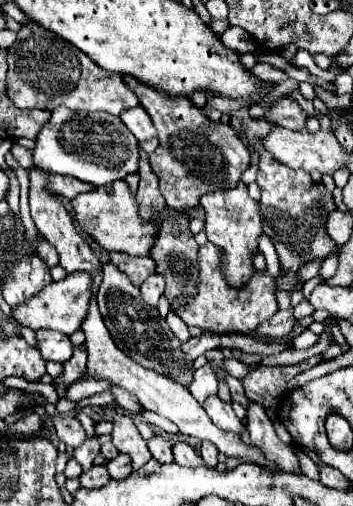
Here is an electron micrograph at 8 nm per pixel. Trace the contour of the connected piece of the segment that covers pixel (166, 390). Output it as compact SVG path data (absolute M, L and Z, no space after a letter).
M92 299L92 307L82 323L82 331L86 333L86 351L88 351L88 365L86 365L86 375L82 379L106 379L114 385L120 385L122 389L130 391L132 395L138 397L138 401L142 403L142 407L170 419L178 431L182 435L190 435L190 437L196 437L200 441L210 441L218 447L218 451L222 451L224 455L228 457L238 457L242 461L248 461L248 463L258 463L262 467L270 467L270 469L276 469L274 463L268 463L268 459L262 457L262 451L258 449L250 449L248 445L242 443L242 439L236 439L236 435L228 435L226 431L220 431L206 415L206 411L200 407L200 403L196 403L196 399L192 399L192 393L188 391L188 387L180 385L178 381L172 381L164 375L158 375L156 371L152 369L146 369L142 367L140 363L136 363L132 357L124 355L116 343L112 341L104 321L102 321L102 315L98 313L98 305L96 305L96 299Z

